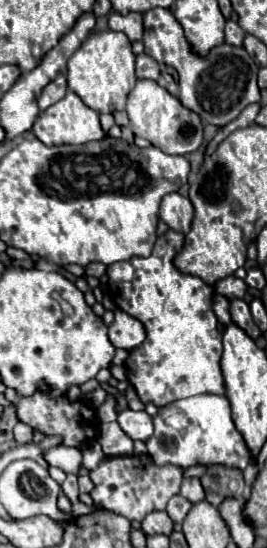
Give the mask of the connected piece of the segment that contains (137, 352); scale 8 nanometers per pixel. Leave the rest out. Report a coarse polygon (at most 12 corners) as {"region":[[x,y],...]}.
{"region":[[150,257],[106,271],[116,307],[146,329],[124,367],[156,407],[224,393],[214,287]]}

